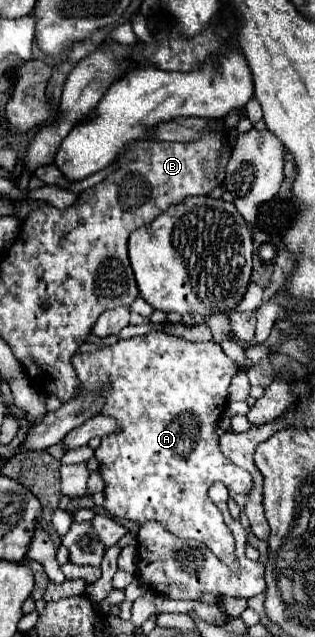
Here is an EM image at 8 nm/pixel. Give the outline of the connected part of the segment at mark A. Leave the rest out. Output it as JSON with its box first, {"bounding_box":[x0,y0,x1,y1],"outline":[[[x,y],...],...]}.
{"bounding_box":[72,332,254,568],"outline":[[[148,332],[120,340],[112,346],[88,354],[74,354],[72,366],[78,376],[76,398],[96,392],[102,402],[102,416],[116,420],[118,430],[106,434],[96,448],[100,462],[100,476],[104,480],[104,504],[102,508],[114,520],[130,520],[142,526],[144,522],[160,522],[170,534],[182,540],[200,540],[220,560],[234,568],[234,538],[226,528],[222,514],[210,514],[212,504],[208,488],[214,482],[224,482],[232,492],[250,492],[254,486],[252,476],[226,460],[218,448],[218,420],[228,404],[228,386],[232,376],[240,370],[216,342],[188,342],[164,332]]]}

